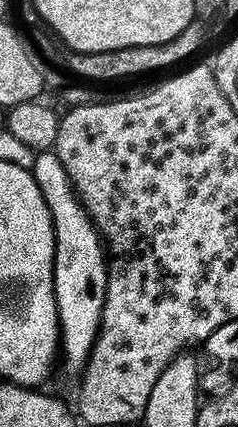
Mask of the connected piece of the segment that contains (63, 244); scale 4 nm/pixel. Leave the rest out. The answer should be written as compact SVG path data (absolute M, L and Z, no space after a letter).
M42 150L35 156L38 157L32 163L34 181L54 220L54 293L58 302L60 360L66 363L68 371L77 373L90 357L102 322L108 264L98 229L86 215L86 207L74 191L58 155L53 150Z

